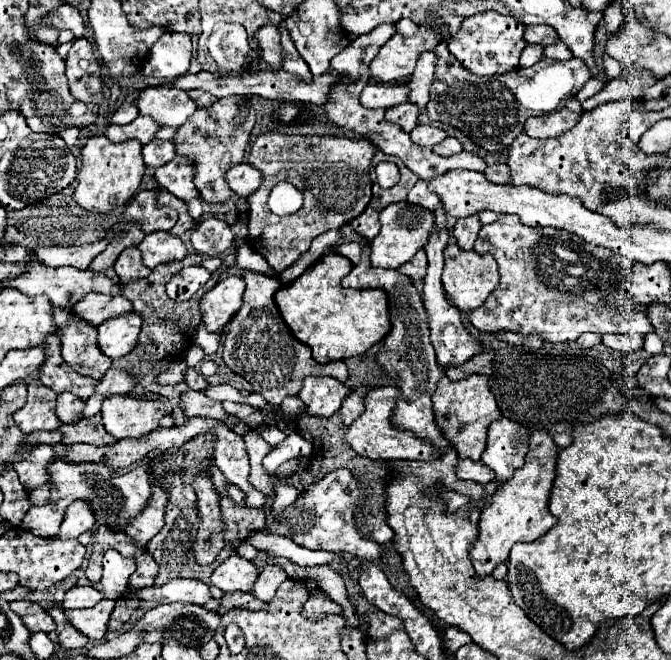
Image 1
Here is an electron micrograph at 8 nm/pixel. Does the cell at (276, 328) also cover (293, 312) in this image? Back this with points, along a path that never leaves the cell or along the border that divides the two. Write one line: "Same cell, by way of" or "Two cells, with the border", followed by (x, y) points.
Two cells, with the border (284, 285), (275, 294), (275, 302), (279, 307), (283, 320), (291, 329), (293, 336), (309, 346), (315, 362), (326, 364), (335, 360), (343, 361)

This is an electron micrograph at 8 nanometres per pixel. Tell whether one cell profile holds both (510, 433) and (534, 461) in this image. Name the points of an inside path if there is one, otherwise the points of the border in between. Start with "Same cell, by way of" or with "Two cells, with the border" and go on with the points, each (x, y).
Two cells, with the border (499, 487), (508, 482), (515, 475), (515, 472), (525, 464), (525, 456), (528, 452), (528, 433), (530, 431)

